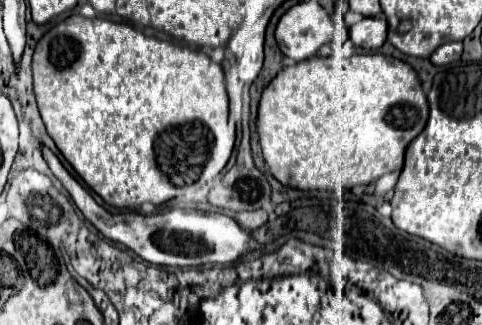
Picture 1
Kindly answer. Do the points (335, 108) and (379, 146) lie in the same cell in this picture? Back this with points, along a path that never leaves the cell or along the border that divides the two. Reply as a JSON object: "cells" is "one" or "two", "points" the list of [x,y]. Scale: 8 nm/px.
{"cells":"one","points":[[362,123]]}

